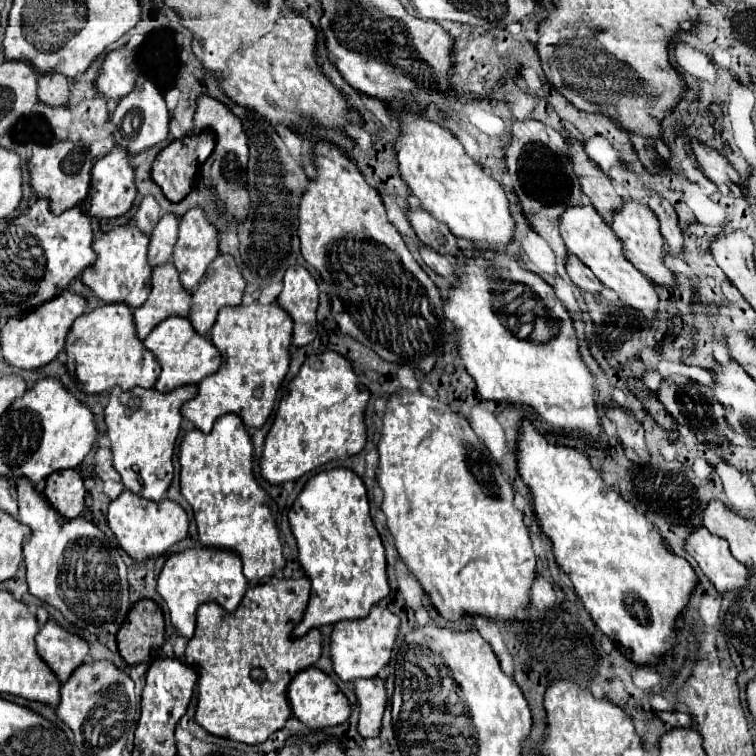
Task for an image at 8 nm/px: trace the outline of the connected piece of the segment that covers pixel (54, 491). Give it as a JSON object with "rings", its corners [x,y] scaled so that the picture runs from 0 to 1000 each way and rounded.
{"rings":[[[93,620],[93,623],[74,623],[71,628],[66,628],[61,634],[58,655],[79,681],[90,687],[103,684],[111,673],[111,657],[114,657],[114,644],[106,623]]]}

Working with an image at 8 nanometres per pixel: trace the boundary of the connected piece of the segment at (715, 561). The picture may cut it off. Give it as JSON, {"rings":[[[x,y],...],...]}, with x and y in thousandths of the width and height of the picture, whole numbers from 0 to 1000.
{"rings":[[[929,697],[910,710],[907,729],[921,739],[929,758],[944,771],[950,784],[958,787],[989,776],[989,753],[968,737],[960,713],[947,710]]]}

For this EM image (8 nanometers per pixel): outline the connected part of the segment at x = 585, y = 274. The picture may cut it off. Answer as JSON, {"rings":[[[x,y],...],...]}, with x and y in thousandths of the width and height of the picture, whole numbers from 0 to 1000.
{"rings":[[[754,337],[754,343],[749,345],[749,356],[754,369],[778,388],[794,388],[799,382],[799,377],[794,374],[794,369],[780,358],[780,353],[775,353],[762,337]]]}

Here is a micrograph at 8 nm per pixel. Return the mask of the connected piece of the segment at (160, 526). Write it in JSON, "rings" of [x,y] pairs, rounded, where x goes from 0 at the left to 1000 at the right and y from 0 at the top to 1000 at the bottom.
{"rings":[[[175,649],[159,652],[151,663],[146,663],[143,673],[143,697],[153,708],[159,724],[180,742],[190,742],[196,737],[209,737],[220,731],[230,718],[241,716],[249,708],[251,684],[249,679],[228,660],[214,660],[209,665],[188,660]]]}

